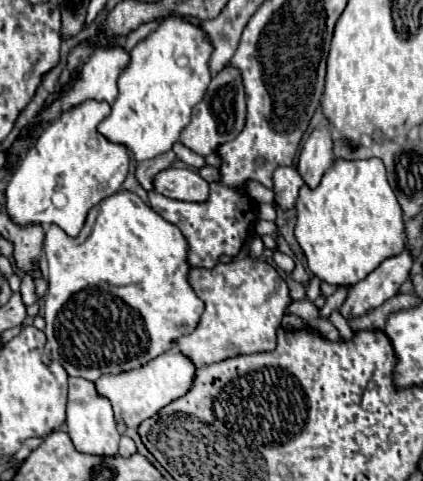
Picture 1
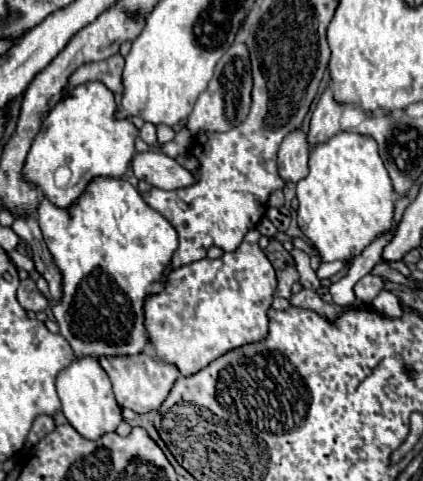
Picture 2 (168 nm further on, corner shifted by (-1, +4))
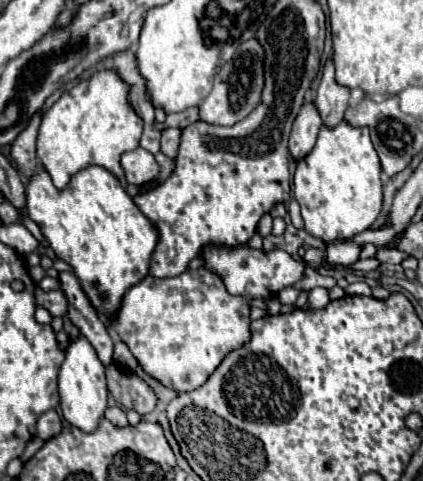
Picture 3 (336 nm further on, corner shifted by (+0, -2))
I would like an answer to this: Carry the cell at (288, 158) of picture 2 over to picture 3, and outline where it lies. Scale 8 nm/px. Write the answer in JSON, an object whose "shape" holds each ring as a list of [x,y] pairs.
{"shape":[[[303,103],[303,107],[293,123],[293,131],[291,131],[291,139],[289,139],[289,151],[291,151],[293,159],[301,159],[311,151],[321,125],[323,125],[323,121],[321,121],[321,115],[319,115],[315,103]]]}

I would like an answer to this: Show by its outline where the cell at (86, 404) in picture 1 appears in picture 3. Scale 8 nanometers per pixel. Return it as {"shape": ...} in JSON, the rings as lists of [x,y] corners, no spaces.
{"shape":[[[83,335],[71,337],[69,347],[65,349],[65,361],[59,371],[59,397],[61,397],[61,413],[71,425],[79,427],[85,433],[97,429],[97,423],[107,409],[105,367],[99,361],[91,343]]]}

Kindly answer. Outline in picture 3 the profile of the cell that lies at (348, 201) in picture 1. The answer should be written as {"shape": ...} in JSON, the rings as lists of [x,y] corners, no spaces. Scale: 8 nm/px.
{"shape":[[[341,121],[337,127],[323,125],[315,147],[297,161],[293,175],[293,193],[301,205],[305,229],[325,243],[347,239],[369,229],[383,203],[379,173],[381,163],[367,127],[351,127],[347,121]]]}

